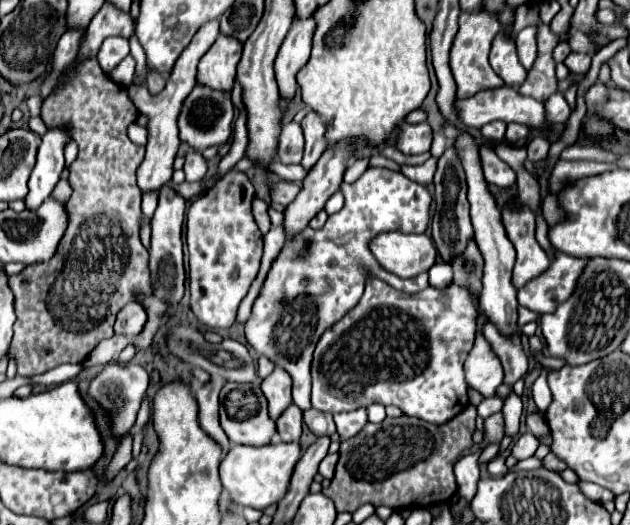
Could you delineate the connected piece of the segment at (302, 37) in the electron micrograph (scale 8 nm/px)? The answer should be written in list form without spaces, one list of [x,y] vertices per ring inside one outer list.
[[[308,18],[304,22],[294,20],[292,28],[278,52],[274,68],[276,68],[276,82],[280,88],[280,96],[284,98],[284,102],[290,102],[298,90],[296,74],[310,58],[312,30],[314,30],[312,18]]]

